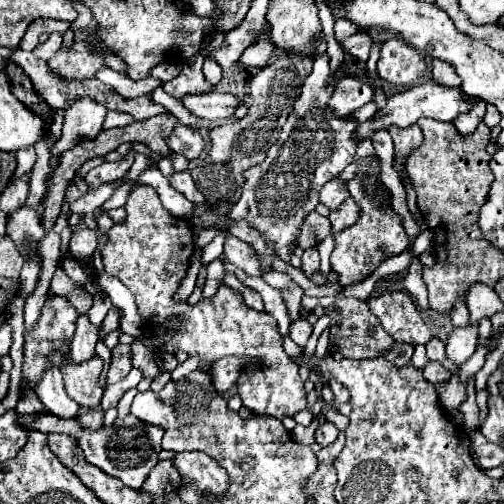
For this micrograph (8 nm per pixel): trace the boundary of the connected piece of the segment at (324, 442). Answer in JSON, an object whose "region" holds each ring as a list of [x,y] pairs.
{"region":[[[326,423],[324,427],[316,429],[316,443],[320,447],[328,447],[336,437],[338,437],[338,429],[334,427],[334,423]]]}

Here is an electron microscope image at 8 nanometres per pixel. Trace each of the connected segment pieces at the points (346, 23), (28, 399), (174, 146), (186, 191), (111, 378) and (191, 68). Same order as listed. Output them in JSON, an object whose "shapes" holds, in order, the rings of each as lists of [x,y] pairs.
{"shapes":[[[[345,18],[337,19],[334,23],[335,36],[339,42],[356,33],[358,29],[359,27],[357,25]]],[[[26,391],[26,397],[22,397],[16,405],[16,409],[20,409],[20,413],[30,415],[30,413],[44,413],[46,407],[42,405],[42,401],[38,401],[38,395],[34,391]]],[[[180,123],[168,137],[168,145],[174,153],[184,155],[186,159],[196,159],[204,149],[204,139],[196,129]]],[[[184,171],[184,173],[174,173],[174,175],[170,177],[170,185],[172,185],[176,191],[180,191],[188,201],[192,201],[194,205],[202,205],[202,207],[210,205],[210,203],[204,201],[204,197],[196,191],[194,181],[192,181],[192,177],[190,177],[188,171]]],[[[116,345],[112,349],[112,361],[110,361],[110,369],[108,369],[108,385],[126,377],[130,373],[130,369],[132,369],[130,345]]],[[[202,59],[184,63],[182,73],[164,85],[164,91],[174,99],[182,99],[188,93],[206,93],[210,89],[212,85],[208,85],[202,75]]]]}

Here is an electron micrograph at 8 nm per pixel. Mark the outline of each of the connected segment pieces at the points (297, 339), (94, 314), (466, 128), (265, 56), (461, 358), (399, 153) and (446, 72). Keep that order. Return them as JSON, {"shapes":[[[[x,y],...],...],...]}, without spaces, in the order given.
{"shapes":[[[[298,319],[296,323],[290,325],[290,337],[296,345],[306,347],[306,341],[310,335],[312,335],[312,325],[306,319]]],[[[106,293],[94,295],[94,305],[92,305],[92,309],[88,311],[90,323],[92,323],[94,327],[100,327],[100,323],[102,323],[104,317],[106,317],[106,313],[110,311],[110,307],[112,307],[112,303],[110,303],[110,297],[108,297]]],[[[476,101],[474,107],[464,113],[464,115],[458,115],[452,125],[458,129],[460,135],[470,135],[476,131],[476,127],[482,123],[482,117],[484,117],[484,111],[486,111],[486,103],[484,101]]],[[[266,31],[258,39],[258,43],[254,43],[250,49],[246,49],[246,53],[242,55],[240,61],[246,65],[246,69],[262,69],[266,63],[270,63],[272,49],[274,49],[274,43],[270,41],[270,31]]],[[[474,325],[454,327],[446,341],[446,355],[458,365],[462,365],[466,359],[472,357],[476,345],[478,345],[478,327]]],[[[412,125],[410,129],[388,129],[390,131],[390,135],[392,135],[392,139],[394,139],[394,163],[396,163],[396,173],[400,175],[400,181],[404,183],[406,179],[408,179],[408,175],[404,173],[404,169],[402,169],[402,163],[410,157],[410,153],[416,149],[416,147],[420,147],[420,143],[422,143],[422,139],[424,139],[424,135],[422,135],[422,131],[420,131],[420,127],[418,125]]],[[[440,59],[432,61],[432,75],[434,75],[436,83],[446,85],[446,87],[456,87],[460,83],[460,77],[454,71],[454,67],[446,61],[440,61]]]]}

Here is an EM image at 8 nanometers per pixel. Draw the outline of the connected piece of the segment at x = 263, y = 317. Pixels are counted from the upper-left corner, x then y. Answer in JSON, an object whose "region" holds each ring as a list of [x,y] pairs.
{"region":[[[148,185],[132,189],[126,213],[126,223],[114,225],[108,233],[108,243],[100,247],[104,271],[128,285],[136,295],[138,311],[144,319],[156,315],[152,329],[162,335],[166,349],[172,351],[174,347],[180,347],[188,355],[198,353],[204,365],[226,355],[264,361],[264,367],[246,371],[236,383],[244,407],[256,415],[270,415],[276,419],[292,417],[306,409],[304,381],[298,375],[298,366],[284,353],[282,335],[272,315],[246,307],[242,295],[224,283],[218,287],[214,297],[200,299],[196,305],[174,299],[180,281],[186,277],[190,255],[194,251],[194,233],[190,223],[172,217],[162,207],[158,193]]]}

